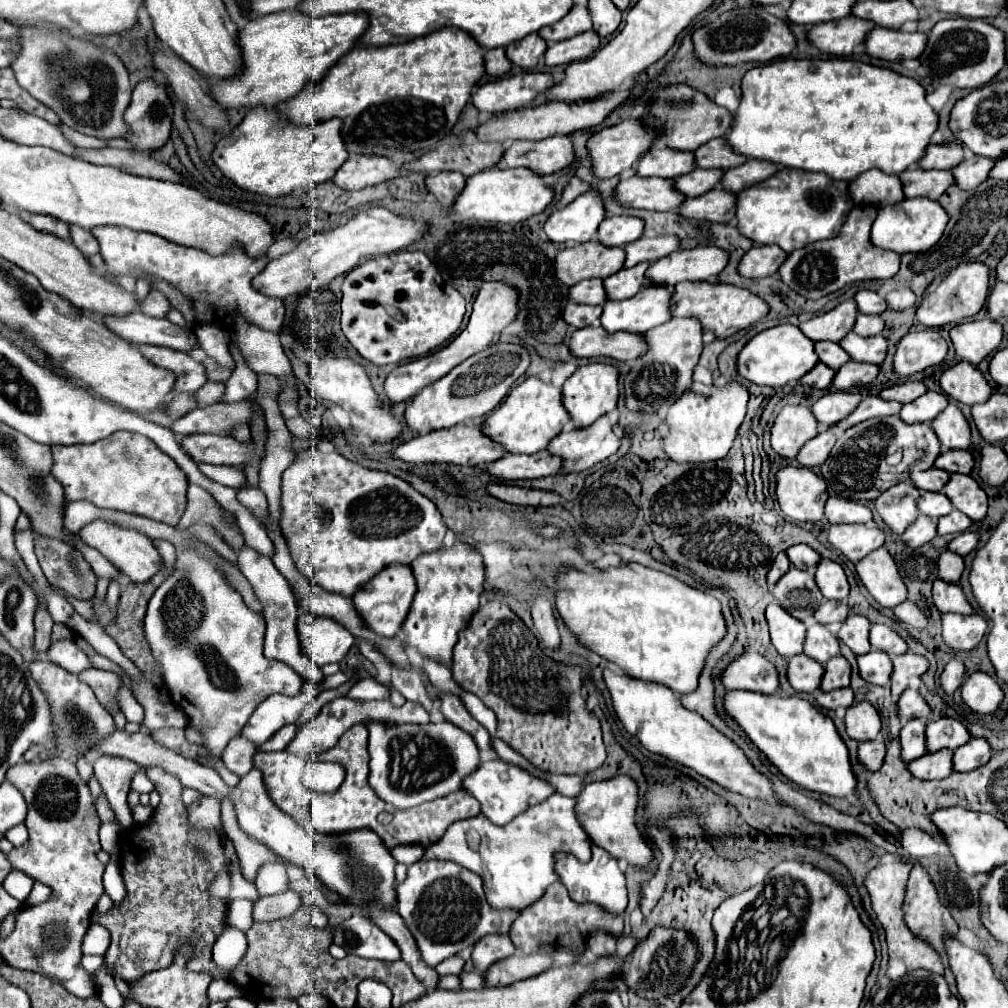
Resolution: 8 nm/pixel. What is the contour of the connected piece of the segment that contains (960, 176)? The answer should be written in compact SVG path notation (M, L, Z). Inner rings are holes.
M974 155L974 157L962 161L958 167L954 167L952 173L954 173L954 179L956 179L958 187L962 187L962 189L974 189L982 181L988 179L990 167L994 167L994 159Z

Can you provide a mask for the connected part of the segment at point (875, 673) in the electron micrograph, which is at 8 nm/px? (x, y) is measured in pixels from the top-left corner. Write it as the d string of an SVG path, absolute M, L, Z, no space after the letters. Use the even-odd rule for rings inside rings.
M870 651L866 655L858 657L858 669L864 681L874 683L874 685L888 685L890 683L890 673L892 673L892 661L886 657L886 653Z

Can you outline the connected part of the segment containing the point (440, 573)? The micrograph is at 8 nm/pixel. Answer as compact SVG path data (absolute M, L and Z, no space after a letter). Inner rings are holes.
M456 543L454 547L440 547L424 553L410 563L416 577L416 597L410 613L404 621L406 643L414 645L422 657L430 657L442 663L450 663L452 649L458 641L458 631L466 627L472 613L480 605L480 593L484 591L484 563L476 547Z

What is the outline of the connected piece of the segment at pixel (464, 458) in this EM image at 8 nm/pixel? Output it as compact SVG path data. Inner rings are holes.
M454 425L450 429L430 431L426 435L418 435L416 439L402 443L398 449L392 451L394 457L404 459L408 463L458 463L458 465L486 465L494 463L498 457L506 455L506 449L496 441L490 441L486 433L480 433L482 427L468 427L468 425Z

